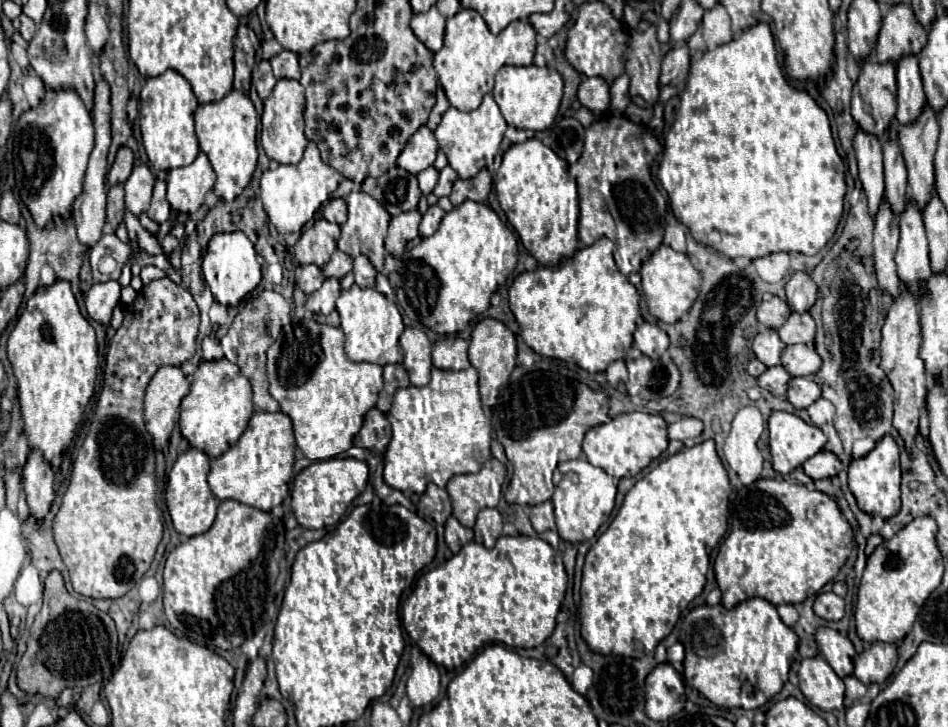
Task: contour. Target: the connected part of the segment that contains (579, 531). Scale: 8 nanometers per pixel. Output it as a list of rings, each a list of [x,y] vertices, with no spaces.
[[[582,456],[576,460],[560,462],[554,470],[554,496],[552,496],[560,538],[572,544],[590,540],[612,514],[614,498],[616,498],[616,482],[602,468],[592,466]]]

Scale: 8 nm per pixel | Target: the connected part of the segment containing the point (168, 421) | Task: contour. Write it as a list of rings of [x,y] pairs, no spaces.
[[[160,366],[152,376],[146,388],[144,420],[158,450],[168,444],[174,422],[180,416],[180,402],[188,390],[190,382],[180,366]]]

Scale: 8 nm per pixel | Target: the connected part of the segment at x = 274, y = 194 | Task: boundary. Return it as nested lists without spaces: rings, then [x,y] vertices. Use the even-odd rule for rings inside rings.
[[[310,142],[304,150],[302,160],[296,166],[278,166],[274,170],[266,170],[260,178],[260,190],[262,190],[262,204],[270,218],[270,222],[276,226],[278,232],[300,232],[302,226],[314,216],[314,212],[333,198],[339,184],[345,179],[334,168],[326,166],[320,158],[320,152],[314,142]]]

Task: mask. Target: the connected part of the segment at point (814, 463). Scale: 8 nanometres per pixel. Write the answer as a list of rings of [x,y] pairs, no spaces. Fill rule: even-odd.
[[[820,450],[812,458],[808,458],[802,468],[812,480],[822,480],[822,478],[836,476],[842,470],[842,462],[836,458],[836,454],[828,450]]]

